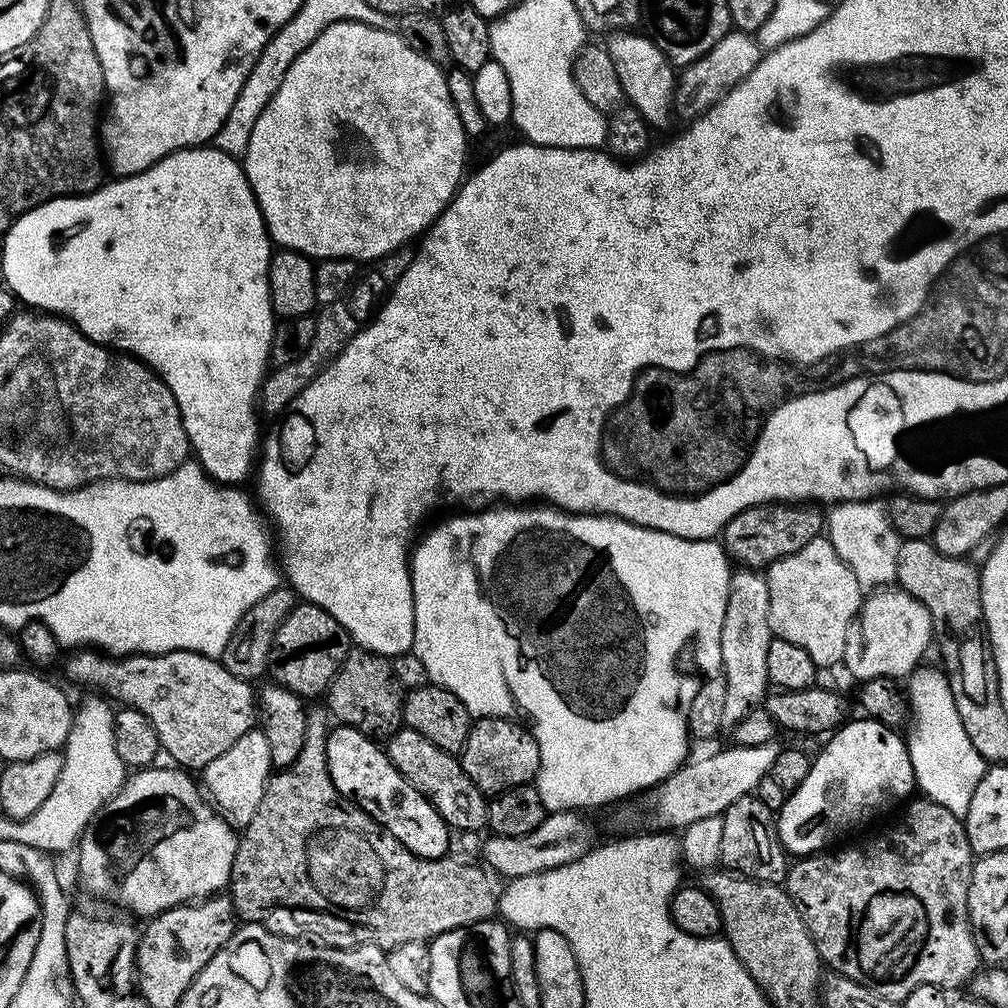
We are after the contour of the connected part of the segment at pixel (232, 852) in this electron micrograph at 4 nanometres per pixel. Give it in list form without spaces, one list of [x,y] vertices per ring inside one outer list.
[[[157,766],[142,767],[133,771],[125,779],[124,784],[110,798],[107,804],[103,804],[100,813],[88,823],[86,831],[80,835],[78,841],[78,851],[75,853],[76,864],[80,867],[80,884],[92,896],[97,896],[100,900],[105,900],[108,904],[117,904],[120,908],[125,908],[133,917],[144,916],[151,918],[166,911],[168,908],[176,908],[180,904],[195,902],[205,898],[211,898],[217,894],[223,893],[229,887],[232,879],[232,867],[236,857],[236,845],[238,843],[238,832],[235,827],[209,801],[202,791],[201,785],[191,780],[189,773],[179,766],[172,768],[156,768]]]

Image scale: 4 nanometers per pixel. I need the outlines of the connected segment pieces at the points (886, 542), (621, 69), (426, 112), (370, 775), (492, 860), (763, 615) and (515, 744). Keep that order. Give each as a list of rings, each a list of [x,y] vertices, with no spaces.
[[[871,499],[831,505],[826,512],[826,535],[834,550],[838,550],[838,558],[842,558],[854,578],[858,578],[861,589],[879,590],[896,584],[902,538],[894,530],[883,503]]]
[[[621,30],[613,32],[607,37],[606,47],[610,58],[614,58],[614,71],[618,74],[618,82],[622,82],[622,90],[624,91],[624,99],[631,107],[638,110],[638,114],[642,114],[642,118],[653,129],[664,128],[671,120],[674,120],[674,101],[676,99],[676,77],[677,69],[672,61],[666,58],[666,54],[662,54],[662,50],[658,50],[656,43],[652,41],[652,37],[647,34],[641,34],[636,30]]]
[[[343,20],[326,26],[326,30],[322,30],[322,34],[318,34],[318,38],[314,38],[314,42],[310,42],[310,46],[306,46],[298,58],[294,58],[290,70],[286,70],[286,78],[282,78],[282,86],[278,86],[278,94],[270,98],[266,110],[262,110],[258,117],[242,163],[273,245],[311,256],[316,262],[330,258],[375,262],[399,248],[411,245],[412,239],[415,241],[423,237],[436,223],[465,179],[464,159],[468,156],[468,144],[470,137],[462,130],[462,122],[458,122],[458,110],[454,110],[454,102],[450,102],[445,69],[430,62],[430,58],[422,58],[418,50],[411,48],[400,37],[399,31],[387,32],[362,22]]]
[[[336,726],[328,733],[326,762],[334,786],[343,796],[373,816],[385,832],[389,832],[406,850],[427,860],[442,860],[449,855],[448,847],[454,836],[434,806],[390,762],[387,751],[375,739],[362,734],[357,728]]]
[[[576,810],[553,812],[545,815],[542,823],[525,836],[489,835],[490,838],[487,837],[482,844],[482,857],[484,856],[487,862],[485,865],[491,871],[496,870],[503,878],[529,876],[558,866],[566,866],[582,858],[594,846],[595,840],[592,839],[595,838],[596,832],[584,816],[587,815]]]
[[[737,567],[730,578],[726,602],[726,618],[722,618],[720,668],[726,682],[726,706],[722,713],[725,726],[734,726],[752,708],[769,695],[770,685],[766,674],[766,653],[773,639],[770,626],[770,586],[763,571]]]
[[[485,716],[473,723],[464,743],[464,749],[458,753],[462,770],[478,786],[485,797],[497,796],[500,792],[514,786],[531,784],[540,769],[540,751],[538,742],[523,723],[515,724],[515,719],[506,716]]]

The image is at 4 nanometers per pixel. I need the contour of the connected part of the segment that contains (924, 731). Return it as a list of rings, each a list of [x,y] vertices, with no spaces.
[[[909,679],[906,684],[910,709],[906,743],[916,775],[916,788],[924,791],[921,793],[927,799],[938,802],[938,806],[946,806],[950,814],[963,818],[978,782],[984,777],[986,762],[982,754],[974,750],[974,745],[962,726],[962,718],[958,718],[958,706],[954,706],[954,694],[947,679],[916,679]]]

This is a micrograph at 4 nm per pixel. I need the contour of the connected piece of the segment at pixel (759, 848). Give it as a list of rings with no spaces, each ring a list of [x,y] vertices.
[[[754,794],[738,798],[738,802],[731,804],[722,816],[720,864],[741,877],[767,884],[780,884],[788,874],[790,860],[780,844],[776,816],[770,806]]]

